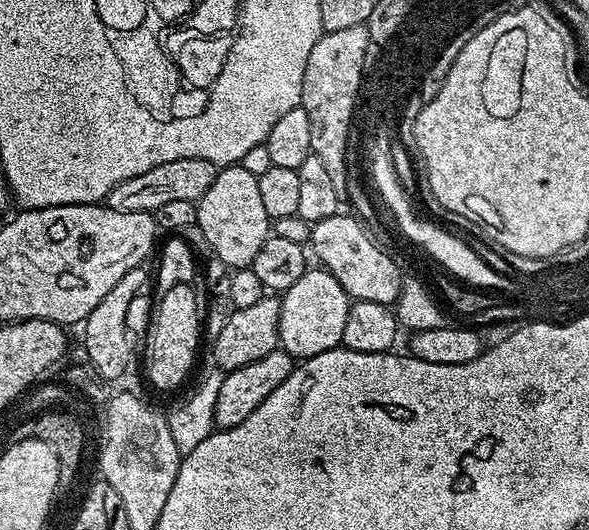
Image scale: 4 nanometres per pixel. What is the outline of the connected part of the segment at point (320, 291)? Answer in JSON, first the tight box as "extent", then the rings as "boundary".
{"extent":[278,266,350,362],"boundary":[[[312,266],[280,296],[280,321],[278,334],[280,347],[288,352],[292,359],[299,362],[308,360],[314,354],[322,354],[331,348],[339,348],[344,343],[342,330],[346,330],[346,314],[350,297],[346,290],[323,267]]]}

